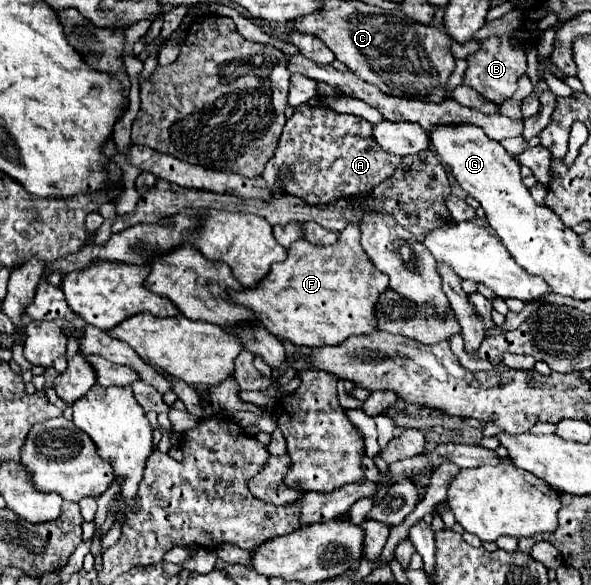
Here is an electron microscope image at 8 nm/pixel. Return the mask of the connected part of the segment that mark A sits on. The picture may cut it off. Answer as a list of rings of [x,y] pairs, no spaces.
[[[302,104],[288,118],[280,144],[264,168],[264,180],[276,194],[294,194],[310,204],[328,204],[342,196],[354,196],[384,180],[400,166],[400,156],[388,154],[372,136],[374,124],[354,114],[338,114],[328,106]]]

